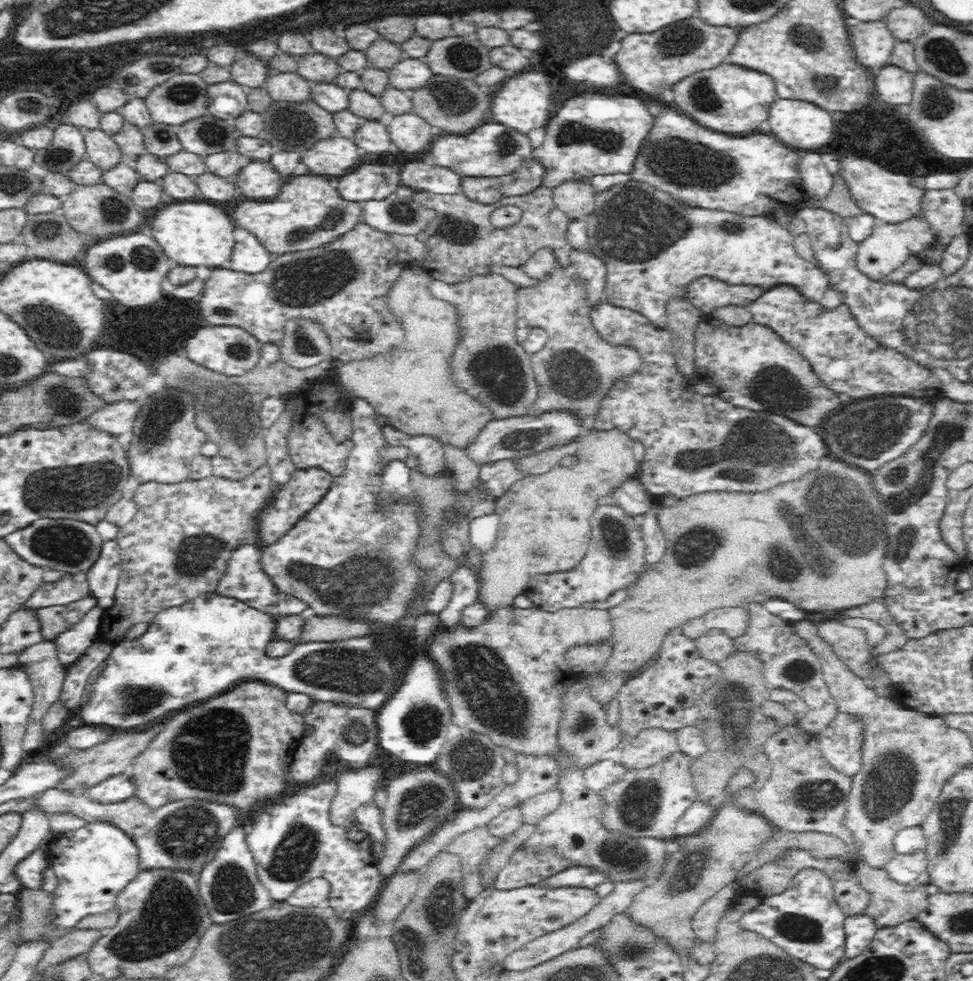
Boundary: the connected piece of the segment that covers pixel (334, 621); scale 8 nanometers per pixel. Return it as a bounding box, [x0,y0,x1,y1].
[298,615,368,643]

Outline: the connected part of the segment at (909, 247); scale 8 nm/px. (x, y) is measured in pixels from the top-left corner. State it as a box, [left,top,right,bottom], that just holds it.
[858,218,934,280]

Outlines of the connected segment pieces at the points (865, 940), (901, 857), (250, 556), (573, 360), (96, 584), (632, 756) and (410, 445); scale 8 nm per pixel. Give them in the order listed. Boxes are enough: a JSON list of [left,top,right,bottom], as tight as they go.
[[840,915,877,964],[885,849,928,885],[218,545,306,618],[517,267,642,429],[85,540,121,609],[620,728,678,770],[384,426,446,475]]

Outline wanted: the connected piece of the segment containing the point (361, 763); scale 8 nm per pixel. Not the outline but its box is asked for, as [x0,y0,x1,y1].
[290,702,376,784]

